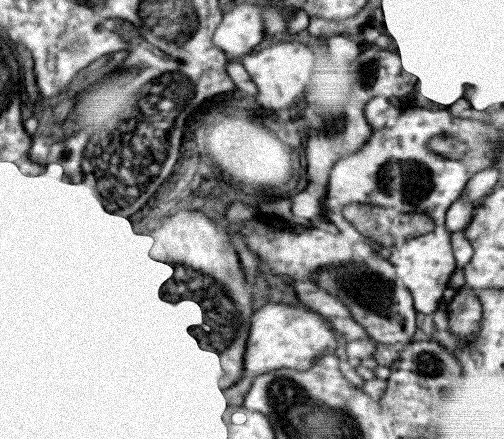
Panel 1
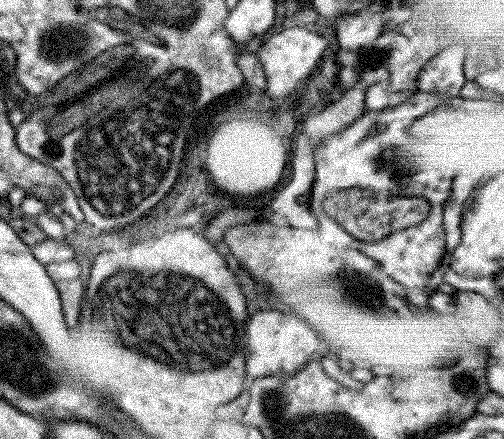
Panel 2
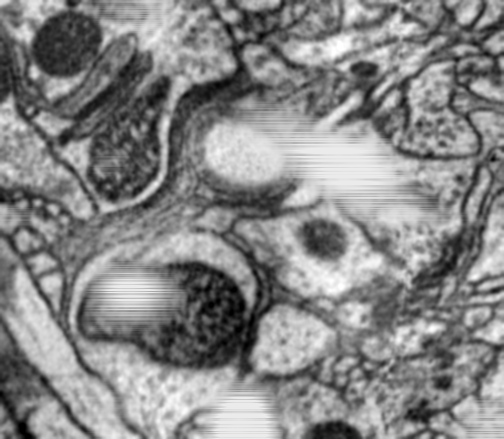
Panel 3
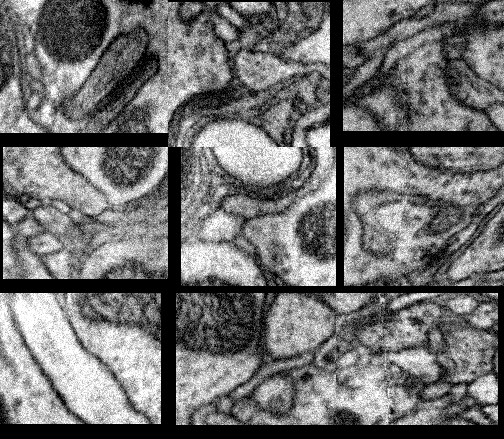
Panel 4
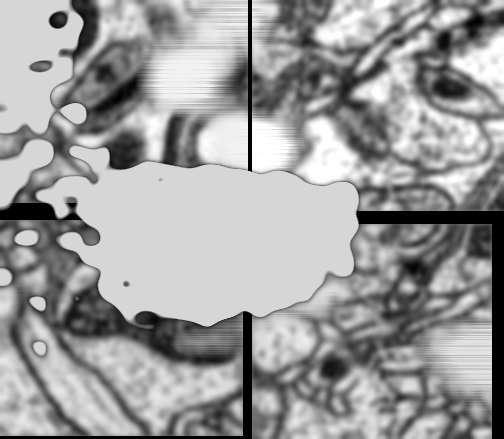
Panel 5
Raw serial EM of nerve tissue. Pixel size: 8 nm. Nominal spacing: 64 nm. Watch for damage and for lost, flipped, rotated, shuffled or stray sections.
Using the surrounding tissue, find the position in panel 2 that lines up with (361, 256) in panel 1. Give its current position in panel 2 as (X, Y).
(346, 258)

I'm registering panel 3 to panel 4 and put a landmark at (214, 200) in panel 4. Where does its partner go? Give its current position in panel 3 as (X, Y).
(198, 202)

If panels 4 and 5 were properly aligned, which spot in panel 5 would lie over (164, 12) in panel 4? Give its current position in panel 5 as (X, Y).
(165, 17)

